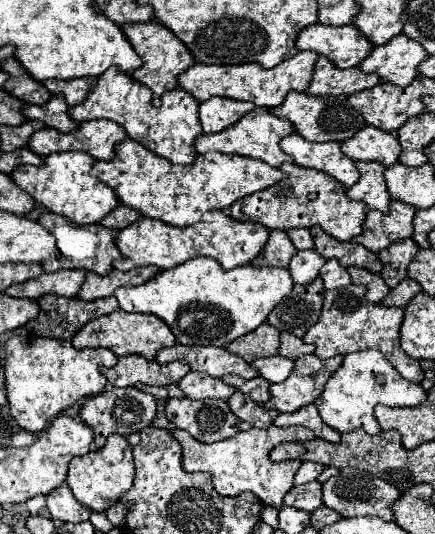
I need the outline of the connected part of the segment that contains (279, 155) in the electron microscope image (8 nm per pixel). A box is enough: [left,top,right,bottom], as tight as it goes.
[195,108,293,166]

